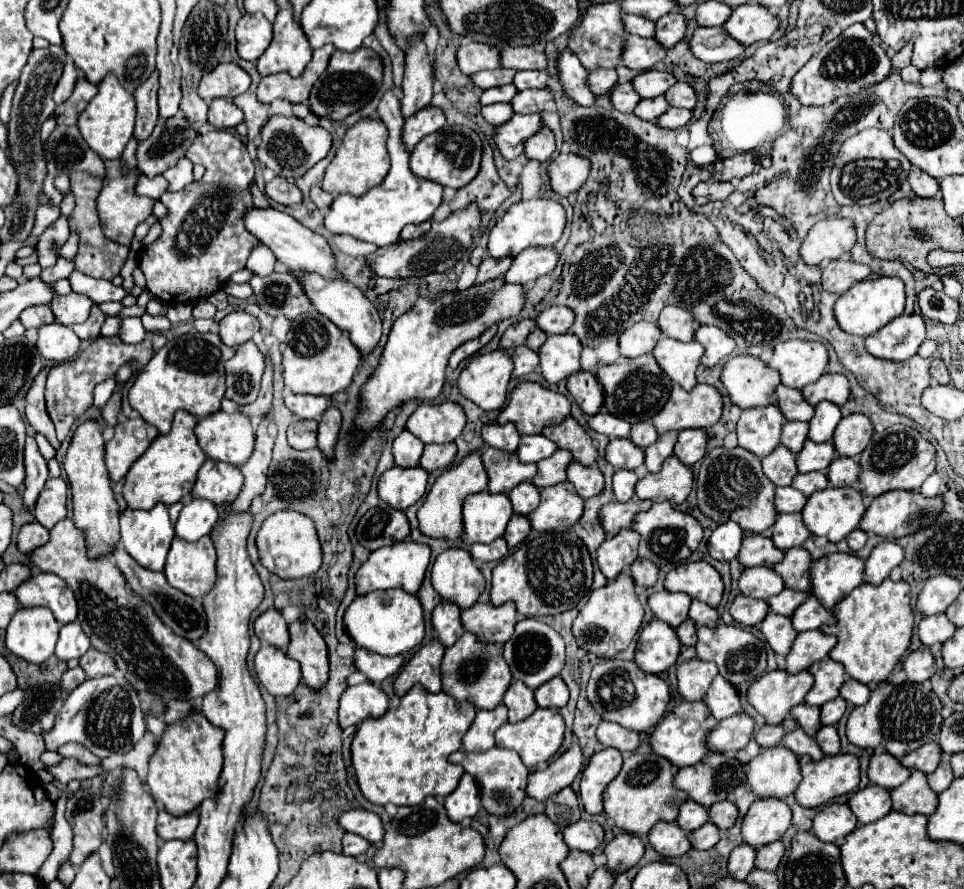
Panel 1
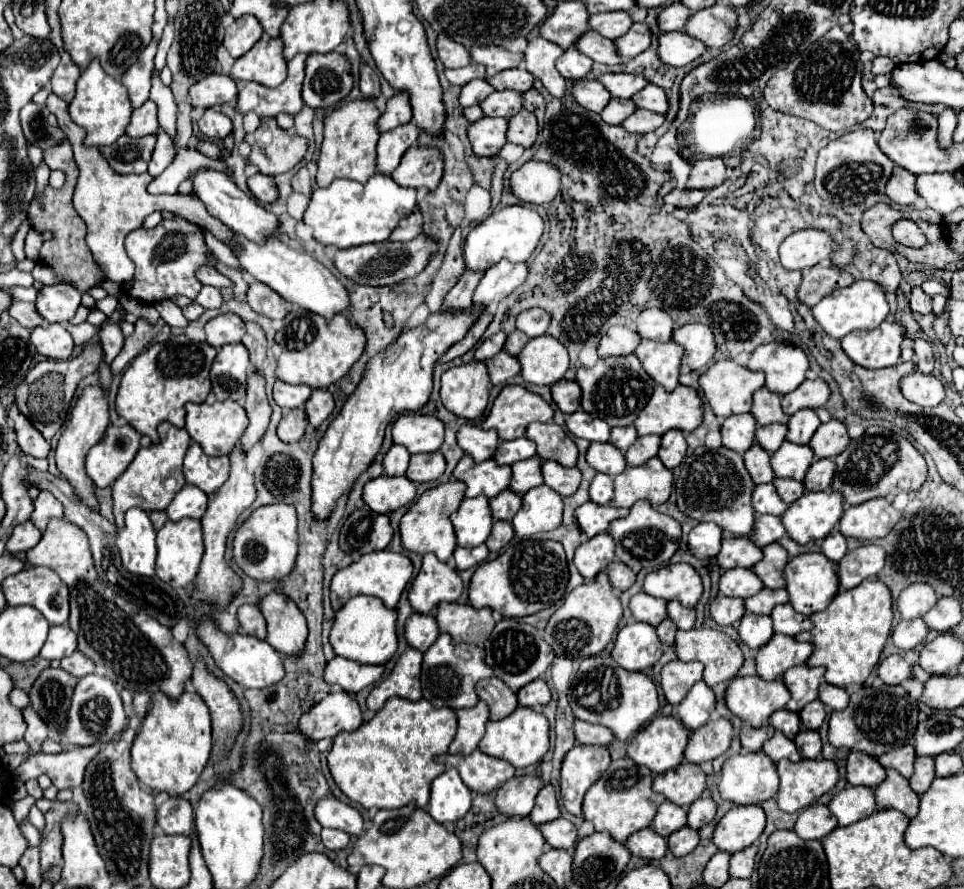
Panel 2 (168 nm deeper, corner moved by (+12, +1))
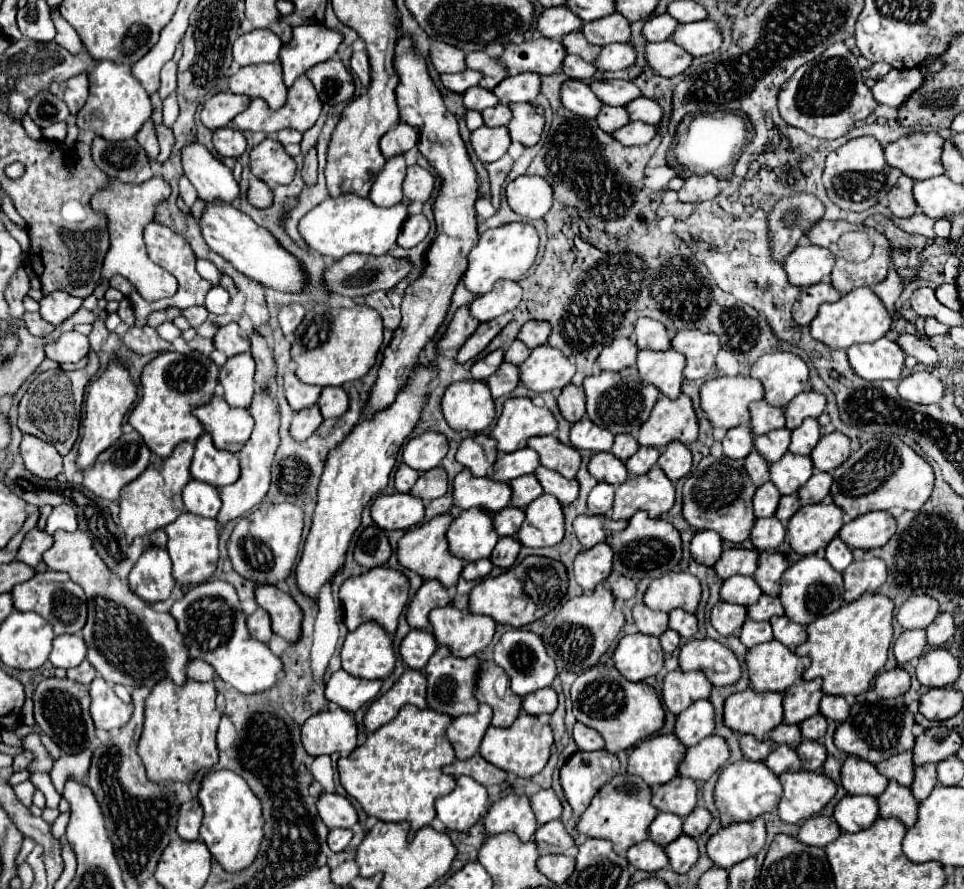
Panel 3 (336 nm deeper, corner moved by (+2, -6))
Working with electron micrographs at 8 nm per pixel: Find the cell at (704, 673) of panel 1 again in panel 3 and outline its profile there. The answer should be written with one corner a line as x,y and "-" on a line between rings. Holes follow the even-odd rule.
674,670
674,672
668,672
664,678
662,698
672,714
680,714
692,702
700,698
708,698
710,690
712,690
712,684
708,682
706,674
700,674
698,670
692,670
692,672

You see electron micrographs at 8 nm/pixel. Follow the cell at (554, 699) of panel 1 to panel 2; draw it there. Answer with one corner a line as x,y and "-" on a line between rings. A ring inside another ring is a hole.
536,679
518,691
518,703
524,707
542,707
550,701
550,689
544,679

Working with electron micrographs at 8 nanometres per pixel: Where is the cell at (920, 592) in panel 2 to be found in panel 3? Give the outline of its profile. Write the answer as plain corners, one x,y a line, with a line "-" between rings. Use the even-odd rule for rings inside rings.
910,596
902,608
898,610
896,620
902,624
902,628
926,628
940,612
940,604
934,598
928,596

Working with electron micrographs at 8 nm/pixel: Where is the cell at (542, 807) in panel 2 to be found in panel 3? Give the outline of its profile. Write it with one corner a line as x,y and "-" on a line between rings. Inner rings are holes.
552,788
540,790
538,794
530,796
530,804
532,804
532,810
536,814
538,824
546,824
546,822
558,820
562,816
562,804
556,798

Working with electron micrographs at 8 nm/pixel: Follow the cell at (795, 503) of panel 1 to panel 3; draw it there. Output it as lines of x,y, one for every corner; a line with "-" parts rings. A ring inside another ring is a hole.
766,482
764,486
760,486
754,494
754,514
756,514
756,518
774,516
778,502
780,502
780,492
776,490
776,486
772,486
772,482

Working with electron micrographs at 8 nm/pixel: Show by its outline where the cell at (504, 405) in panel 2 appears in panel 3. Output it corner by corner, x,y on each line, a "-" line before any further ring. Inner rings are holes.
510,398
496,420
490,436
498,440
500,452
516,452
526,448
530,436
544,436
556,430
554,414
544,406
534,406
530,398

